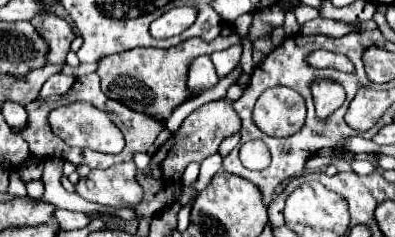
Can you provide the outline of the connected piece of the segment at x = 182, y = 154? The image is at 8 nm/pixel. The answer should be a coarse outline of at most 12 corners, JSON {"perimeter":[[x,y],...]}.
{"perimeter":[[225,99],[193,111],[137,171],[143,203],[151,221],[181,195],[191,161],[217,153],[241,129]]}

